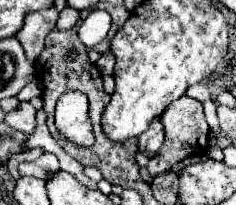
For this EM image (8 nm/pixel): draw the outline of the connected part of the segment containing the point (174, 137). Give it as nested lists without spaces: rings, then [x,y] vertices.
[[[183,96],[183,100],[175,100],[175,104],[171,104],[171,108],[167,108],[167,112],[163,112],[161,122],[165,126],[165,142],[159,150],[159,156],[151,158],[147,164],[151,178],[155,178],[161,172],[167,172],[175,162],[179,162],[187,156],[201,156],[209,144],[209,126],[205,122],[203,106],[199,100],[193,100],[187,96]]]

